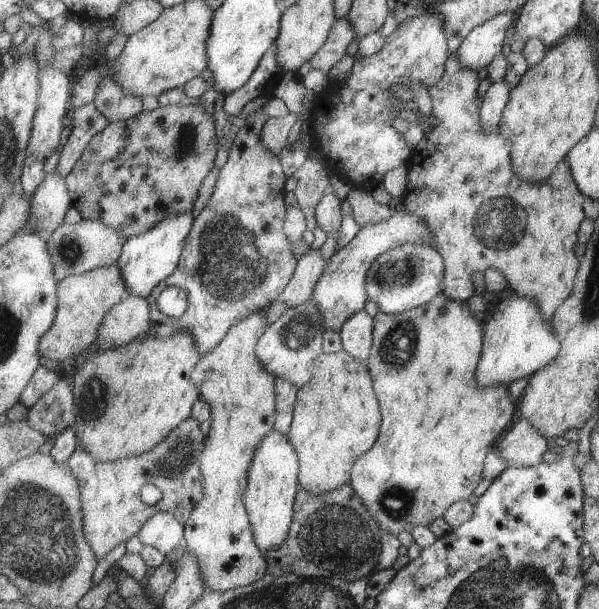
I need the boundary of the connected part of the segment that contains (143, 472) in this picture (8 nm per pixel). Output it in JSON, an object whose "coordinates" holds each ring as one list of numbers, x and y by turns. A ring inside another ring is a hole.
{"coordinates":[[188,418,181,423,166,441,157,445,152,451,139,456,122,458,115,462,101,462,90,455,82,447,72,454,68,465,72,468,74,475,79,479,83,492,83,514,84,533,87,542,92,546,98,559,104,559,112,549,116,549,122,543,127,544,146,525,146,522,158,512,170,512,176,516,181,524,185,524,194,511,194,508,203,500,205,489,203,484,203,473,201,472,201,456,207,436,202,433,202,427,197,419],[154,483,162,489,164,497,155,506,148,507,142,503,142,487]]}

